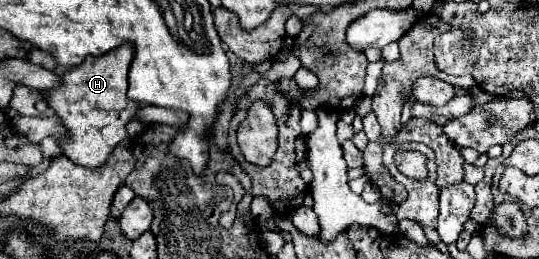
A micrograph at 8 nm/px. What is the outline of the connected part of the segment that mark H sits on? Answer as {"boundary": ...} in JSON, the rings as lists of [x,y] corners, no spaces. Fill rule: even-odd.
{"boundary":[[[130,44],[118,46],[102,56],[86,56],[78,68],[60,76],[60,84],[54,90],[40,92],[66,130],[66,134],[60,134],[56,142],[72,162],[92,170],[100,168],[116,144],[128,138],[126,124],[136,116],[136,108],[140,106],[138,102],[126,98],[130,62]]]}

